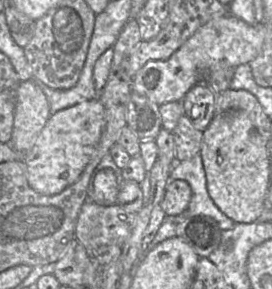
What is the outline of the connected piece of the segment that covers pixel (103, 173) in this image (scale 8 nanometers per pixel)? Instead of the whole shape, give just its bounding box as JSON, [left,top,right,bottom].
[87,154,124,204]

